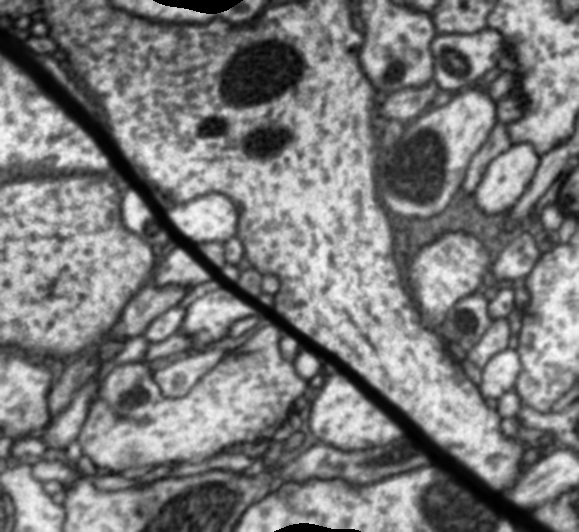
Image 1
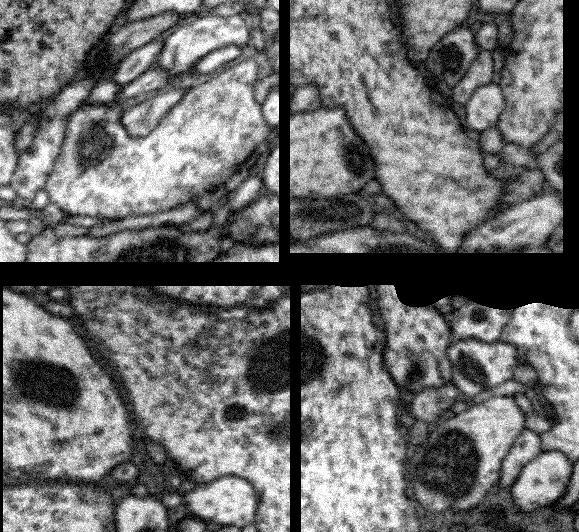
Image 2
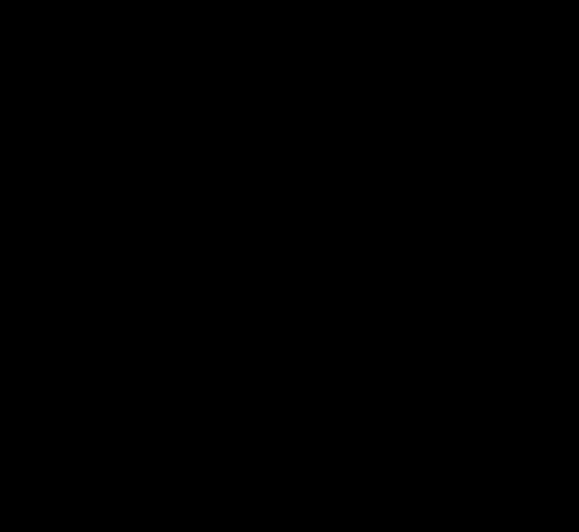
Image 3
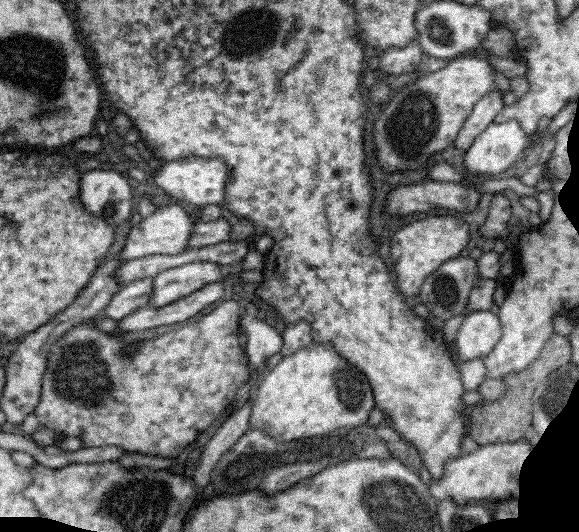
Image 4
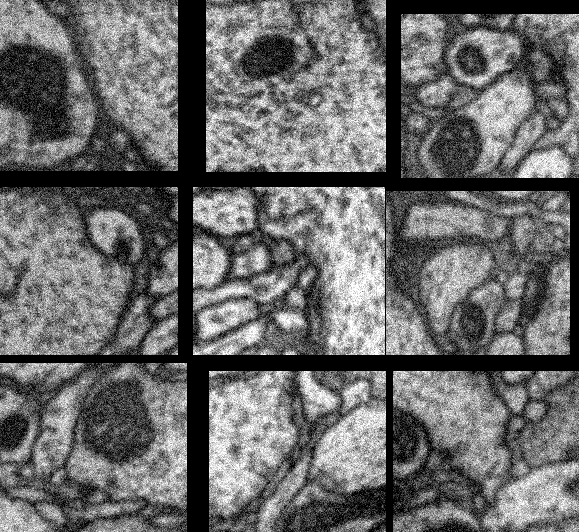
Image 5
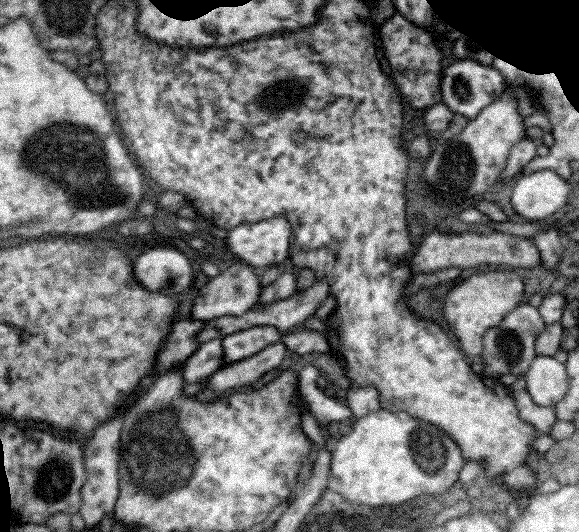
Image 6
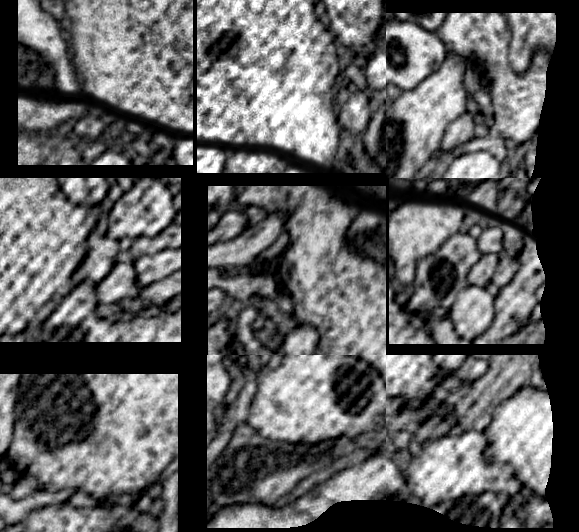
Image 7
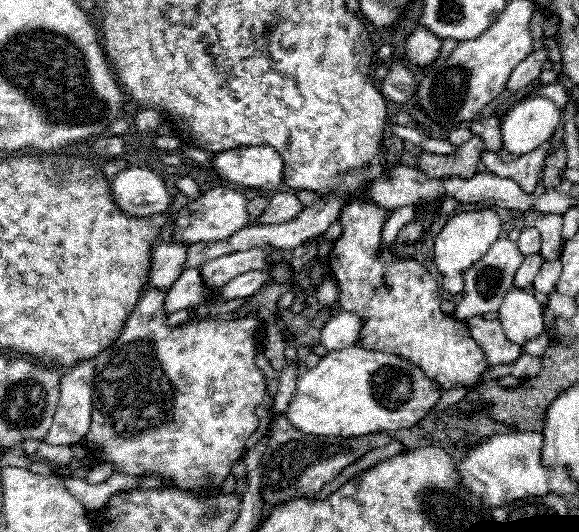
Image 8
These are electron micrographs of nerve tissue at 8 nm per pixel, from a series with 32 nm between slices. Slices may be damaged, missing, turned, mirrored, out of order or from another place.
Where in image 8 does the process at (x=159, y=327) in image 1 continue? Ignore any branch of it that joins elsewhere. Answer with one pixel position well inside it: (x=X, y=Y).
(x=187, y=291)

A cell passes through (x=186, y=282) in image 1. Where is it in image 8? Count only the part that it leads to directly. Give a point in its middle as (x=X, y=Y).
(x=218, y=215)

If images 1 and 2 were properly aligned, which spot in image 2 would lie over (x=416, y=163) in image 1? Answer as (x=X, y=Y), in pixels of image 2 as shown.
(x=447, y=463)

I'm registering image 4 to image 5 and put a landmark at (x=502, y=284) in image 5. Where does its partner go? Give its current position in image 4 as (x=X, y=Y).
(x=478, y=260)

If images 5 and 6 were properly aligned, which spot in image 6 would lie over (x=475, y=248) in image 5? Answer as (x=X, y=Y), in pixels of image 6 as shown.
(x=502, y=272)

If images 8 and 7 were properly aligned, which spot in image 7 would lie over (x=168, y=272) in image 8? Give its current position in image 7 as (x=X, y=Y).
(x=106, y=262)

